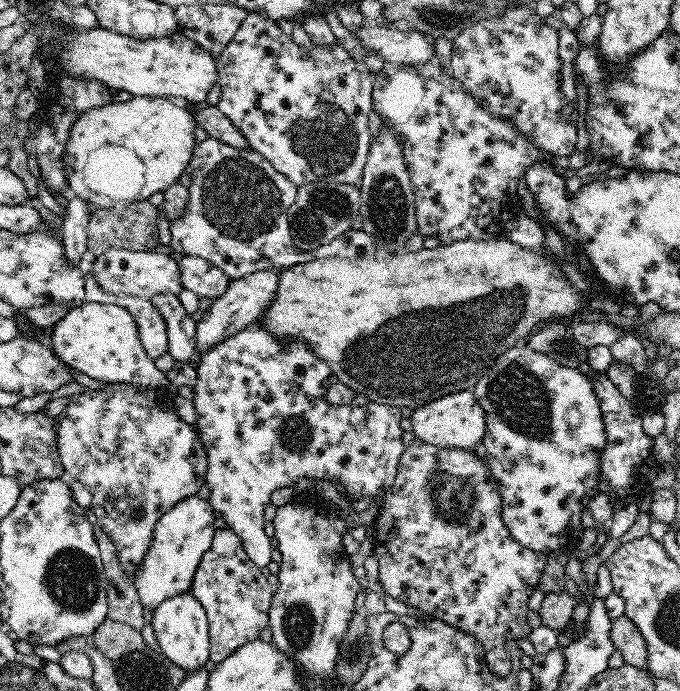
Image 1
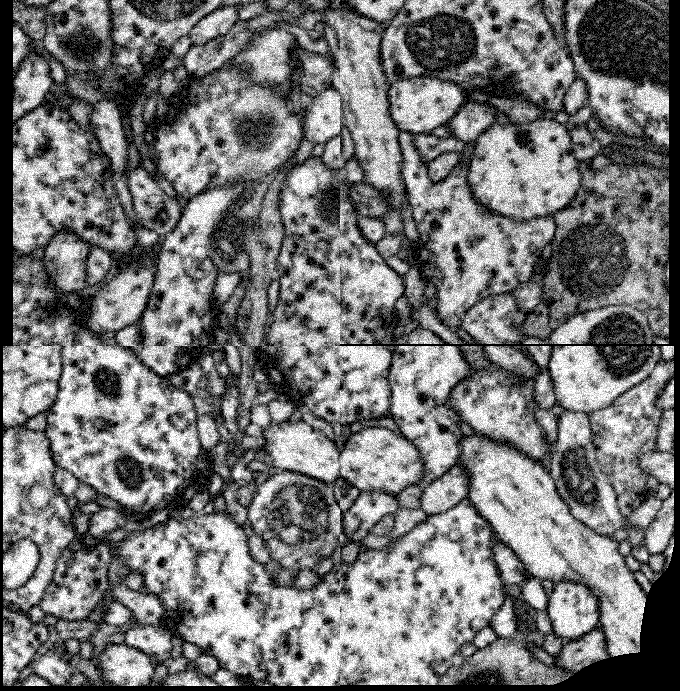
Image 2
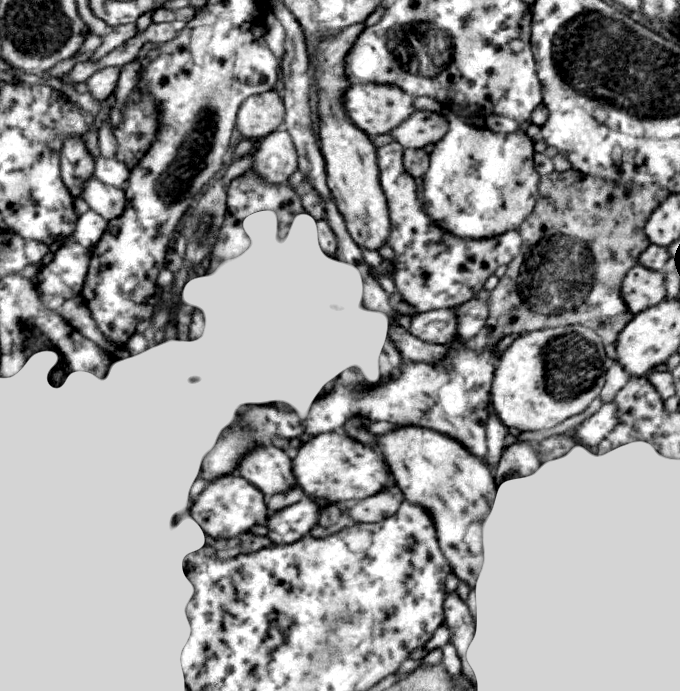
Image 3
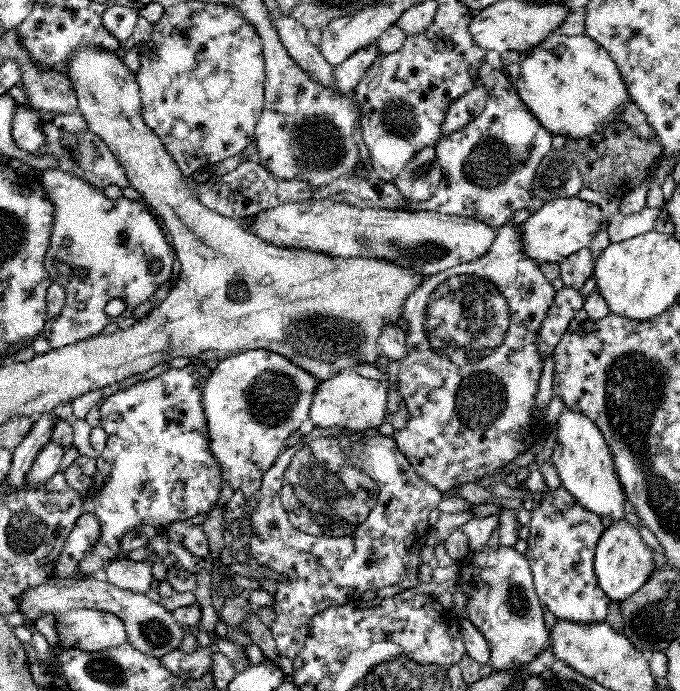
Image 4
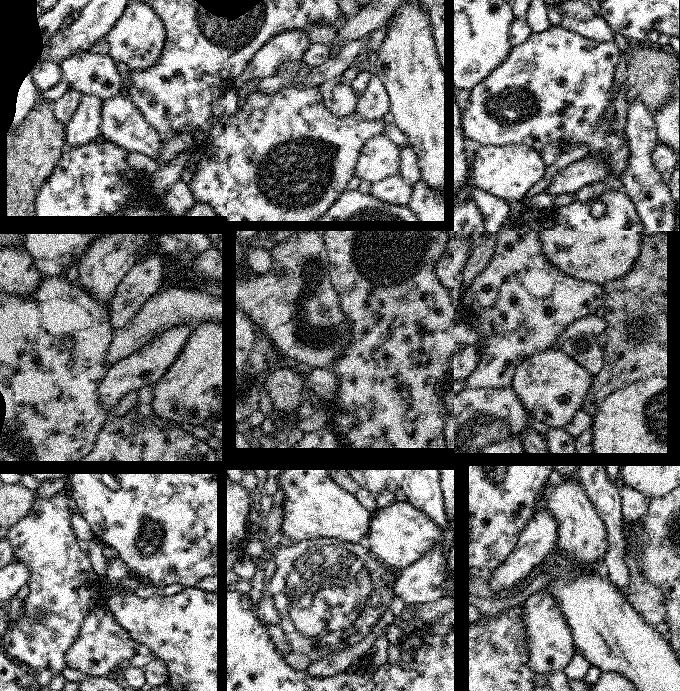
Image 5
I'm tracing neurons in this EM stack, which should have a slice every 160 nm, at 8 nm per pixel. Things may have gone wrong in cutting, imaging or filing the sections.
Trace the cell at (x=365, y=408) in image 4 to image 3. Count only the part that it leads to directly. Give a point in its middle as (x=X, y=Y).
(x=332, y=468)

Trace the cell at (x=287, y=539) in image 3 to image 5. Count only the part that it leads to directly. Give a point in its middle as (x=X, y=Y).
(x=424, y=581)

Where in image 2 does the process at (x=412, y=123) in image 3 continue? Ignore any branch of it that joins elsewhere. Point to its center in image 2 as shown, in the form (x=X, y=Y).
(x=472, y=119)

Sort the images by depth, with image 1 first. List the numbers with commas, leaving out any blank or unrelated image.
1, 4, 5, 2, 3

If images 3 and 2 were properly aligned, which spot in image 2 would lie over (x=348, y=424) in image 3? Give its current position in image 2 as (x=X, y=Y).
(x=401, y=418)

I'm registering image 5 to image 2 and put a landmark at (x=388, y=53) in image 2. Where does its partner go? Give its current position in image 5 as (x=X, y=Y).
(x=466, y=118)

